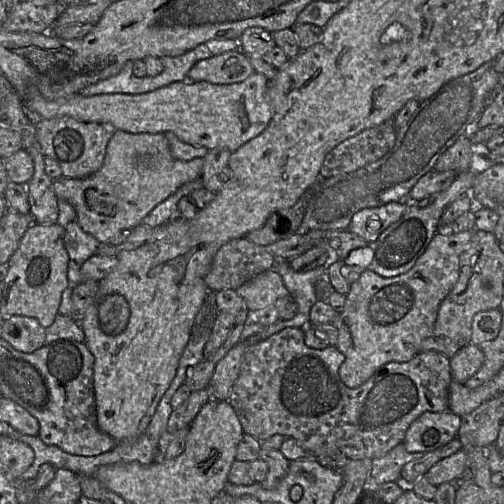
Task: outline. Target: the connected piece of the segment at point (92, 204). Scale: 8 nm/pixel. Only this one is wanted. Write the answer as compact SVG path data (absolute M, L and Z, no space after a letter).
M116 130L97 172L82 179L61 177L54 180L52 186L58 200L65 200L74 207L82 230L100 243L108 243L123 231L140 225L158 204L181 186L201 178L202 167L203 158L190 161L174 159L163 133Z

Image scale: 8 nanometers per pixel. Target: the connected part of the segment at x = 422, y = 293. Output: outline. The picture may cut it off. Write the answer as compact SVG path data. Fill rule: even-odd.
M441 230L434 235L425 252L406 273L383 278L366 270L354 282L346 295L343 308L337 312L333 324L338 330L336 348L345 356L339 367L339 377L349 388L356 388L366 382L381 366L389 362L408 362L420 352L424 339L431 336L438 309L444 298L455 286L459 274L460 255L469 245L473 232L450 233Z

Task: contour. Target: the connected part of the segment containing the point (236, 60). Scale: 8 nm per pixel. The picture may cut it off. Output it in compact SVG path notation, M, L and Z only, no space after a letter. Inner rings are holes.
M240 49L212 55L198 61L187 73L186 81L233 84L255 73L248 56Z

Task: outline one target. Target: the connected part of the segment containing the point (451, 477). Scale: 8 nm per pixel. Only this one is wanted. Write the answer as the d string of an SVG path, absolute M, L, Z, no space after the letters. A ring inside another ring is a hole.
M464 449L441 459L425 473L425 477L434 486L465 479L469 474L468 453Z

